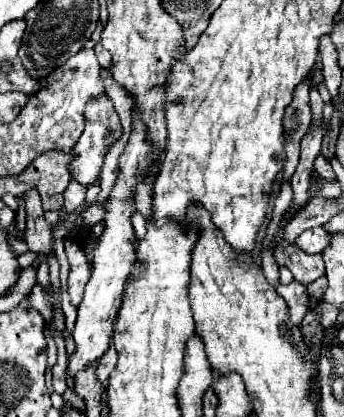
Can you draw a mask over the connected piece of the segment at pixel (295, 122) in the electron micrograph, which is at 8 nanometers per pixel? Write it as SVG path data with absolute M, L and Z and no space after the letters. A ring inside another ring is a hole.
M309 81L305 85L299 85L293 93L291 105L285 109L283 117L285 125L285 153L287 153L287 163L283 171L283 181L289 179L295 173L297 161L299 161L299 143L303 135L307 133L311 125L311 107L309 107Z

